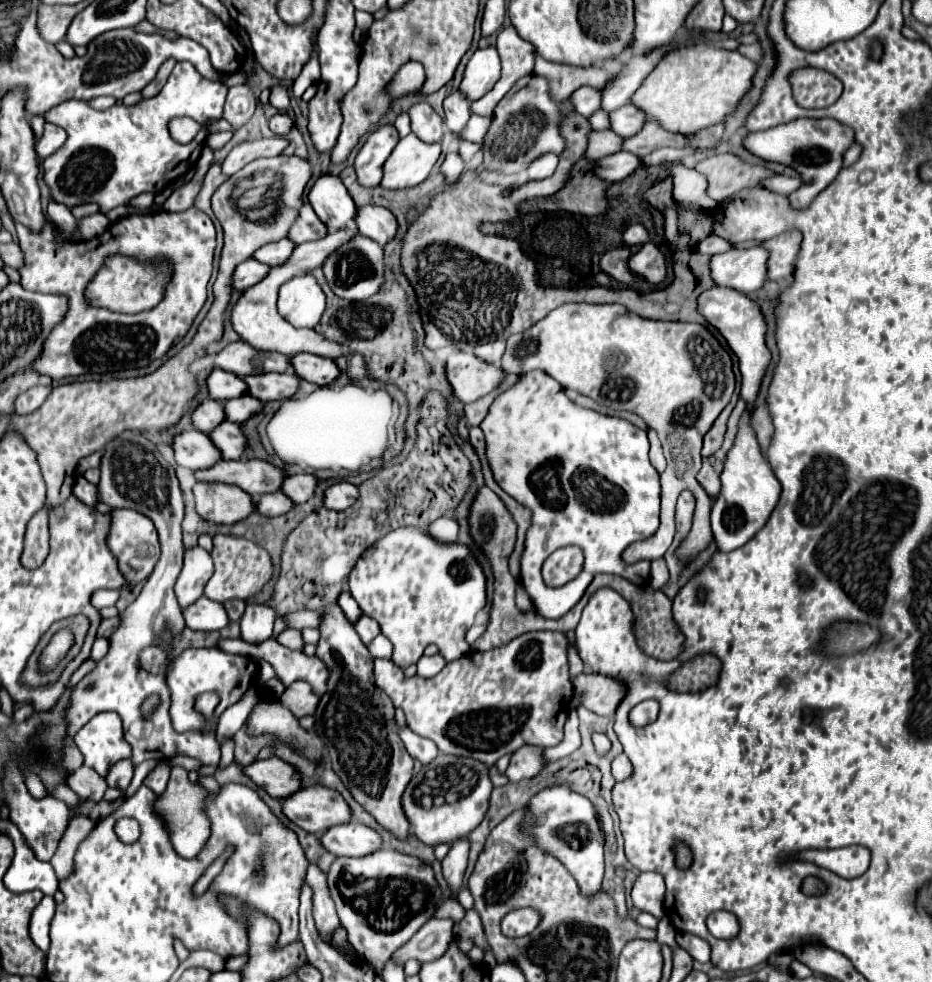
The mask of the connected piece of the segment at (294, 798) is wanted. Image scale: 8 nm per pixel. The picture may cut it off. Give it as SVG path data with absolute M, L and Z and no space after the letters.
M324 785L300 787L294 795L282 799L282 813L314 835L350 821L350 809L342 795Z

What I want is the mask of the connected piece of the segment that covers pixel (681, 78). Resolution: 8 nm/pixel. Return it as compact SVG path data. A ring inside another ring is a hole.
M698 43L670 51L642 81L638 91L630 97L630 103L646 117L658 121L666 131L696 133L718 121L726 121L728 113L738 105L738 99L750 89L754 73L756 63L738 51Z

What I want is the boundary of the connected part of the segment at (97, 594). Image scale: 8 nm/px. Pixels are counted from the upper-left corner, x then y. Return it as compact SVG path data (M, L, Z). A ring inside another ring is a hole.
M100 589L100 591L94 591L94 595L90 597L90 603L94 603L96 609L102 609L102 607L110 607L118 601L118 595L120 591L114 591L114 589Z

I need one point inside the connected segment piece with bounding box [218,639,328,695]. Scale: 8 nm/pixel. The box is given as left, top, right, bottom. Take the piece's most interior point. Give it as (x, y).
(290, 665)

